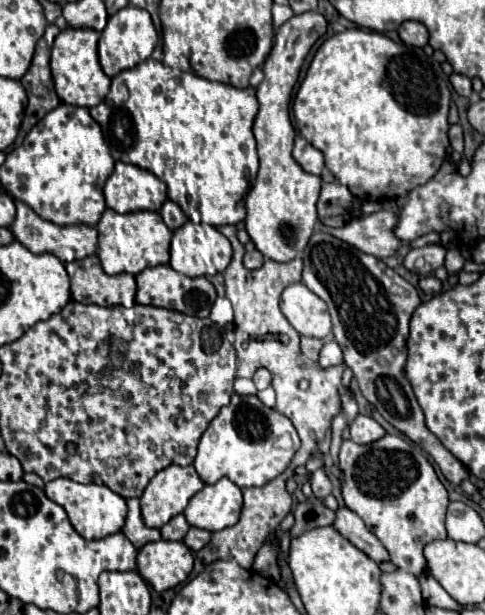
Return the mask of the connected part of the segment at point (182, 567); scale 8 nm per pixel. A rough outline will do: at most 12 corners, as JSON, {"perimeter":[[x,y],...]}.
{"perimeter":[[148,542],[138,572],[156,590],[192,572],[184,542]]}

